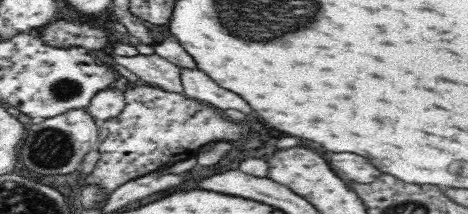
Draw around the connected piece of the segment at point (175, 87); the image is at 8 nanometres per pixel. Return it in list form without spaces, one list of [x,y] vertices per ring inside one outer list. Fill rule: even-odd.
[[[110,52],[116,64],[126,67],[146,84],[164,91],[182,93],[180,67],[162,58],[159,54],[137,54],[135,56],[119,56]]]

